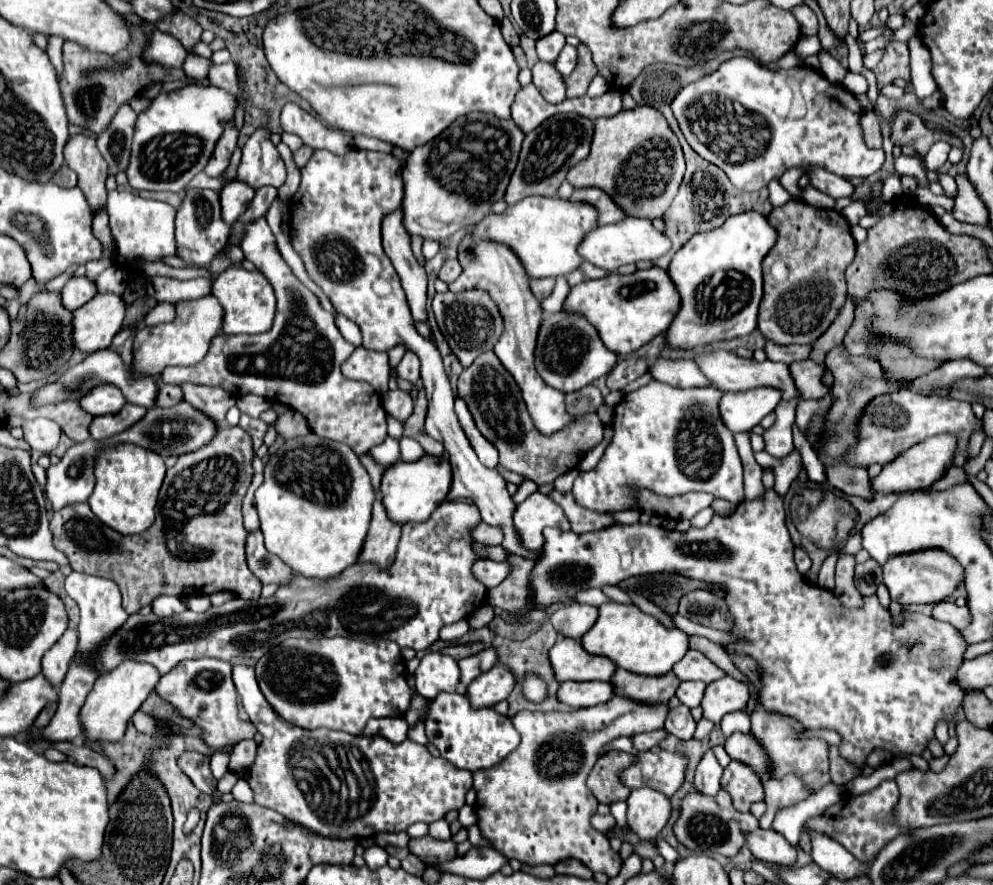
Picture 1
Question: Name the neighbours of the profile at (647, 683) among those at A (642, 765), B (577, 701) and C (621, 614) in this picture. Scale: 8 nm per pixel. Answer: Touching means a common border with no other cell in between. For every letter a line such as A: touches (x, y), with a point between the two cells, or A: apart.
A: apart
B: touches (614, 686)
C: touches (643, 675)

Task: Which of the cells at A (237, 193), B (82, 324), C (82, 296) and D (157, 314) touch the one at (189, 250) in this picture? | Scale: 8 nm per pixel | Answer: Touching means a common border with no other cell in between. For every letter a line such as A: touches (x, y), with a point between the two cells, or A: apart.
A: touches (220, 211)
B: apart
C: apart
D: apart

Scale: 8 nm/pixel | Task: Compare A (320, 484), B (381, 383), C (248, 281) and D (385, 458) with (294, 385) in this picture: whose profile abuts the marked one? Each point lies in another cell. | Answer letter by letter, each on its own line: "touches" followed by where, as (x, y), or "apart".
A: touches (336, 441)
B: touches (357, 379)
C: touches (273, 315)
D: touches (378, 444)

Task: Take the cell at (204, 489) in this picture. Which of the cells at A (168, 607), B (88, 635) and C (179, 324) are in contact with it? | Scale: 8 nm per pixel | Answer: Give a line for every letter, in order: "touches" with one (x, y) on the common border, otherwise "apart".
A: touches (164, 594)
B: touches (111, 580)
C: apart

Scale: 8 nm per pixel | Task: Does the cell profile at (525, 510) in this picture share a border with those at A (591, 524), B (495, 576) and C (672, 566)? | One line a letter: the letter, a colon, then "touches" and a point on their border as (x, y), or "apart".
A: touches (562, 509)
B: apart
C: touches (551, 527)

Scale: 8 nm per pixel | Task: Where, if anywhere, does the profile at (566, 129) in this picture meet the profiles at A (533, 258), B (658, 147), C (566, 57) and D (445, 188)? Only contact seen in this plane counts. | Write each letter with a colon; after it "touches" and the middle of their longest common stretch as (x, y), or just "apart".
A: touches (530, 196)
B: touches (587, 155)
C: apart
D: touches (515, 166)

